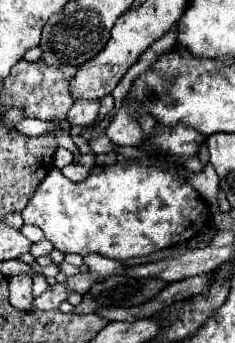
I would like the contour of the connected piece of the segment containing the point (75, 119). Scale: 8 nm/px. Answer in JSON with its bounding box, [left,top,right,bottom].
[68,100,100,126]

